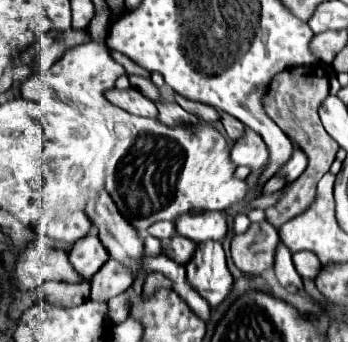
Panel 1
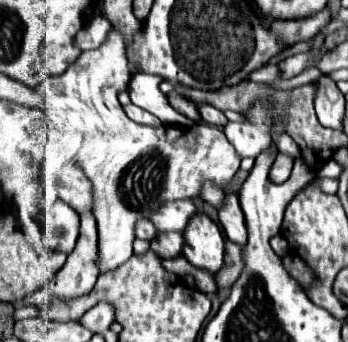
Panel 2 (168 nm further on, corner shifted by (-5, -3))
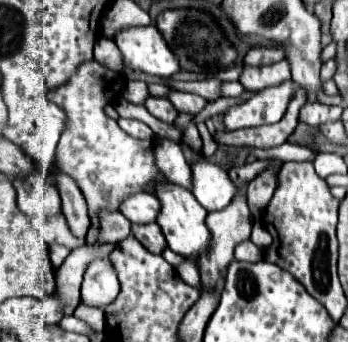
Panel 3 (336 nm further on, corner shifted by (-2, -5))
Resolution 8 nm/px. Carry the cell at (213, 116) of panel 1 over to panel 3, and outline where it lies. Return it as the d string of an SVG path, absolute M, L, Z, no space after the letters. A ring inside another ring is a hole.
M147 97L143 105L159 121L163 121L163 123L173 123L175 121L177 111L175 111L175 107L171 107L171 103L167 103L167 99L163 99L163 97Z

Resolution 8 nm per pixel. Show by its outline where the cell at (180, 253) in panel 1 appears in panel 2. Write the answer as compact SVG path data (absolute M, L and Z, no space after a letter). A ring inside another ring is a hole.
M158 233L158 237L152 241L152 251L160 259L174 259L182 255L182 233Z

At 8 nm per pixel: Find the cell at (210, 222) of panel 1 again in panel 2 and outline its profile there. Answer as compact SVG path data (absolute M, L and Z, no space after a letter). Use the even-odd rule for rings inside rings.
M174 201L174 205L166 205L166 209L158 209L158 217L150 217L150 221L160 231L176 231L184 233L190 219L198 213L198 205L194 201Z

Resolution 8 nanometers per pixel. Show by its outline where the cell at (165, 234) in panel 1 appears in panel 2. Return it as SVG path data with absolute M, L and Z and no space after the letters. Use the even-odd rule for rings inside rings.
M138 221L138 229L136 229L136 237L138 239L152 241L156 235L158 235L158 229L154 227L152 221Z

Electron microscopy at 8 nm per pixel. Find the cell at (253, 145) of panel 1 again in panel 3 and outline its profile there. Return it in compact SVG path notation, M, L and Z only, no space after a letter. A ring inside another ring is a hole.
M283 81L281 85L267 87L249 101L231 107L225 113L225 127L227 131L243 129L243 127L259 127L259 125L269 125L277 123L283 119L287 105L293 97L293 81Z

